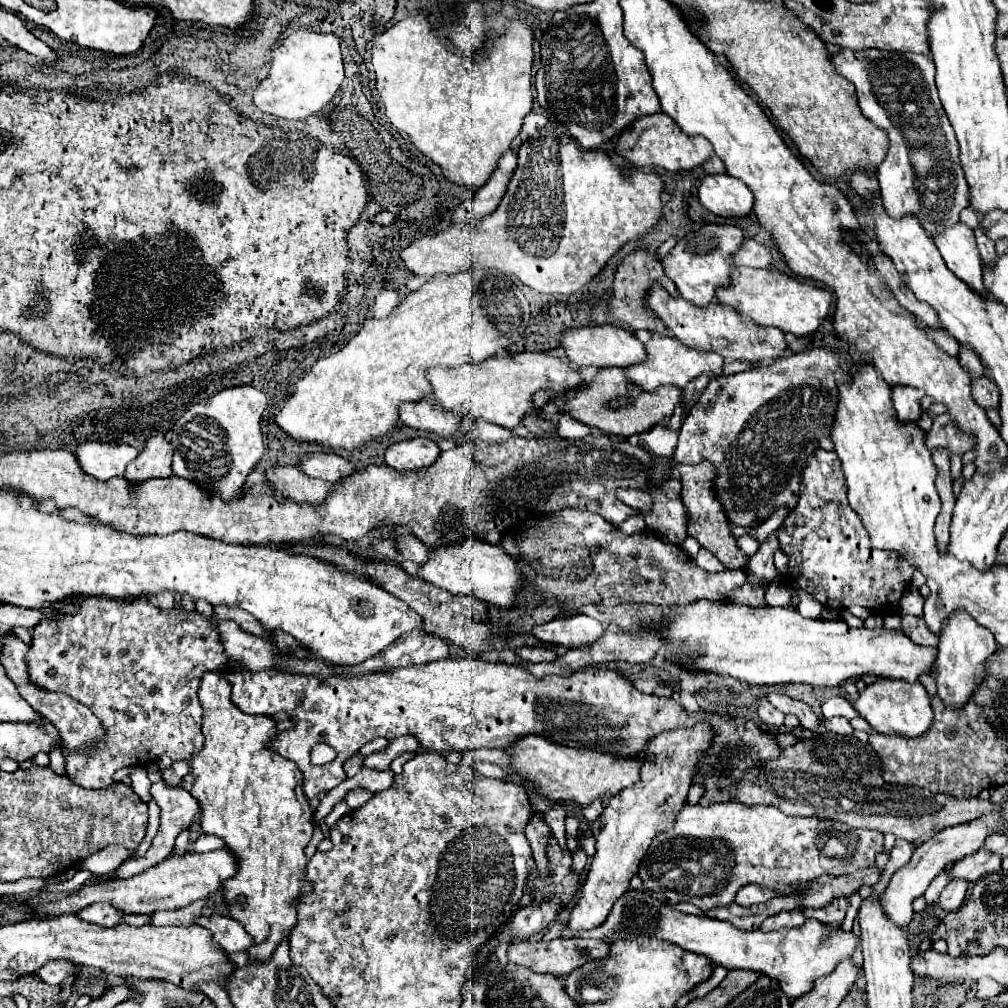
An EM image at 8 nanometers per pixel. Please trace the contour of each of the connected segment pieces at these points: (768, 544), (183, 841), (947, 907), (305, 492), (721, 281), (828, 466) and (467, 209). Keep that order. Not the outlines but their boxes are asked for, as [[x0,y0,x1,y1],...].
[[749,533,779,581],[173,829,189,857],[939,879,969,911],[265,465,331,505],[661,225,743,307],[777,447,915,615],[453,169,511,223]]

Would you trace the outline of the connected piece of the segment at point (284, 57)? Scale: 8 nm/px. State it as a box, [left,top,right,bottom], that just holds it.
[253,31,343,119]

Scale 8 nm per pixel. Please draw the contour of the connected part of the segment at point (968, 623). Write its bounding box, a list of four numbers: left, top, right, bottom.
[933,609,997,705]

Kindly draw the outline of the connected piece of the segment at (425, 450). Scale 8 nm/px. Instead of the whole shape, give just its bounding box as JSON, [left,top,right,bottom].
[385,439,439,471]

